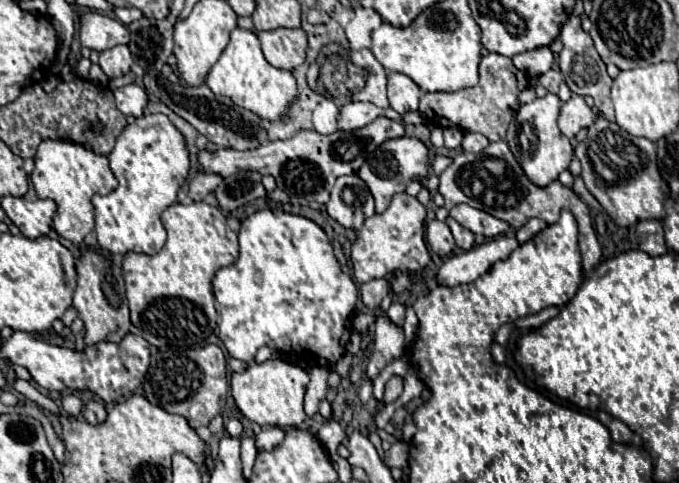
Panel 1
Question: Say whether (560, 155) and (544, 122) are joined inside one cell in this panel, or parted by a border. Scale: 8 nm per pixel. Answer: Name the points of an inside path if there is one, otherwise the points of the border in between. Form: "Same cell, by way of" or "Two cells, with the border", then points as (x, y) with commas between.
Same cell, by way of (551, 140)

